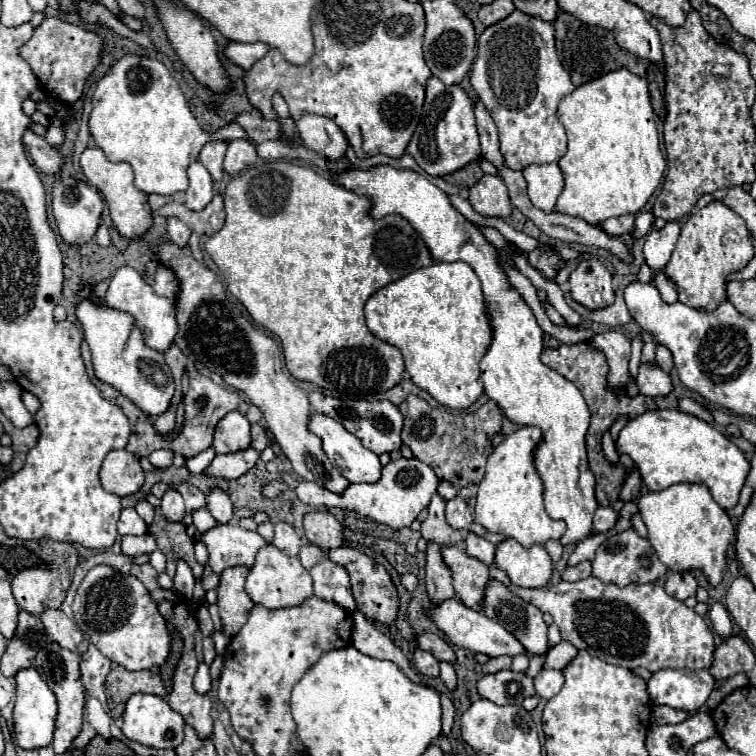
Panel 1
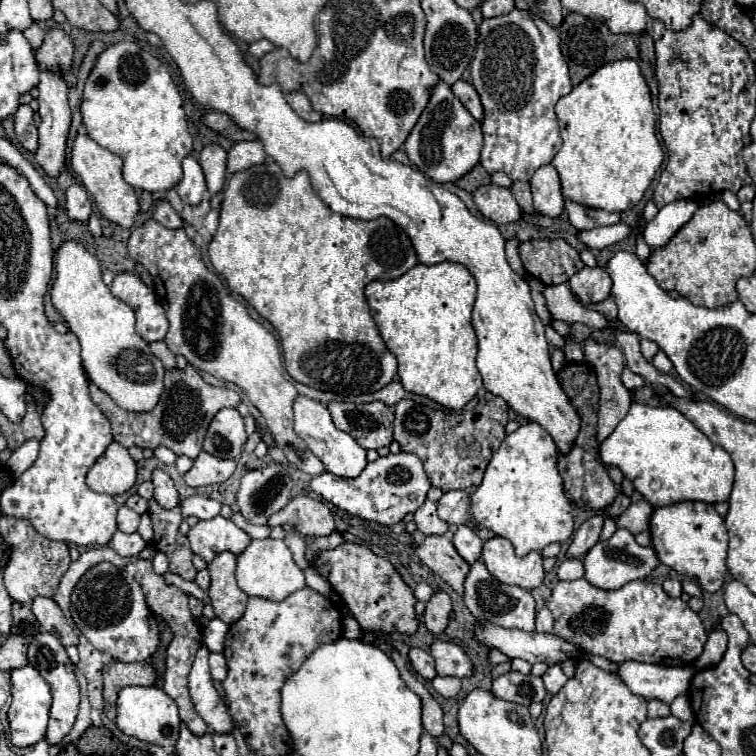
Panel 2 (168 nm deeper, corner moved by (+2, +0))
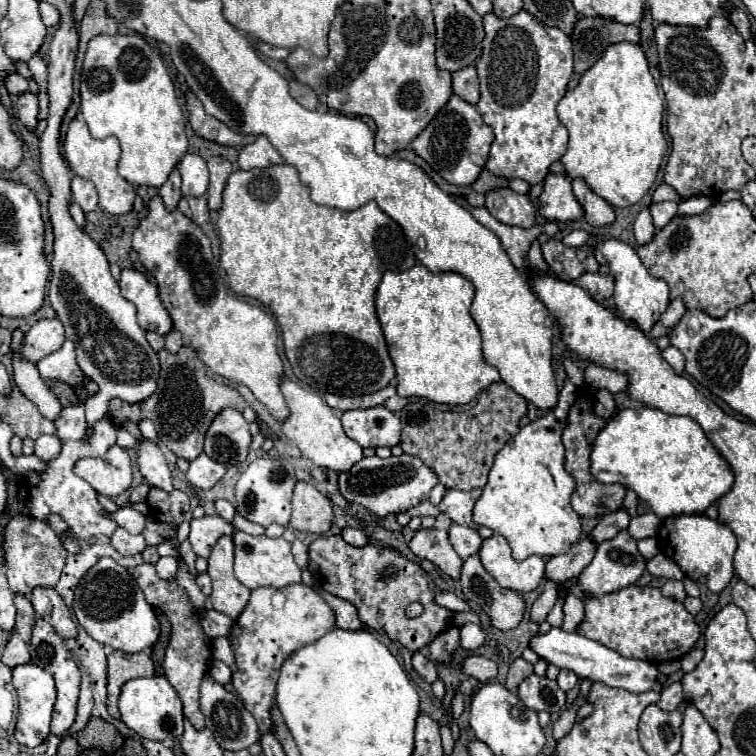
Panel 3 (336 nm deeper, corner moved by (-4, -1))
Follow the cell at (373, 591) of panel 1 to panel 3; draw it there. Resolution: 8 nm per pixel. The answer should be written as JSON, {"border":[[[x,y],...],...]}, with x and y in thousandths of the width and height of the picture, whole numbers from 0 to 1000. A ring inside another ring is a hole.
{"border":[[[423,709],[410,720],[410,757],[431,783],[466,796],[487,831],[511,839],[516,847],[529,849],[545,862],[558,860],[577,839],[582,839],[582,833],[587,833],[587,823],[593,823],[595,807],[571,796],[577,786],[574,770],[553,746],[524,728],[503,728],[497,722],[471,725],[458,720],[450,709]],[[545,796],[561,802],[558,815],[540,817],[534,812],[537,802]]]}

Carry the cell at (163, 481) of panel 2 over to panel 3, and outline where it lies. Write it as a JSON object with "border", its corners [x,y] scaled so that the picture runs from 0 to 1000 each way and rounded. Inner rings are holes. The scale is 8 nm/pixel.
{"border":[[[198,582],[183,585],[183,619],[185,619],[188,630],[196,635],[196,640],[214,646],[217,651],[230,648],[222,614],[214,603],[214,595],[204,585],[198,585]]]}

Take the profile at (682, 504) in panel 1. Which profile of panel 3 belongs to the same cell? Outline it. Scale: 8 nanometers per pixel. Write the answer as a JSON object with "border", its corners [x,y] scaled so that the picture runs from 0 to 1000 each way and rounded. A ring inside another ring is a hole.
{"border":[[[931,680],[886,683],[876,688],[876,696],[870,701],[873,730],[892,741],[913,767],[923,767],[926,762],[931,762],[942,783],[955,783],[970,765],[974,720],[974,709],[960,693],[952,693],[950,688],[942,688]]]}

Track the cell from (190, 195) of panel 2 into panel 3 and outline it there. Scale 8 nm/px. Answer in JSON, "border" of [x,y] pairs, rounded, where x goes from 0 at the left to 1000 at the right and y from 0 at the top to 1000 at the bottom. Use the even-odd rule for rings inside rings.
{"border":[[[246,204],[238,214],[241,257],[246,262],[265,262],[275,251],[275,222],[262,204]]]}

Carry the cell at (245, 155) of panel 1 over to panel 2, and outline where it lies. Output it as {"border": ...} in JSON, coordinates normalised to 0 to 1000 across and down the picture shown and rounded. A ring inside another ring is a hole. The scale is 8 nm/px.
{"border":[[[336,184],[336,187],[310,189],[307,197],[302,200],[302,229],[325,226],[333,218],[349,216],[349,210],[352,210],[352,202],[349,202],[347,187]]]}

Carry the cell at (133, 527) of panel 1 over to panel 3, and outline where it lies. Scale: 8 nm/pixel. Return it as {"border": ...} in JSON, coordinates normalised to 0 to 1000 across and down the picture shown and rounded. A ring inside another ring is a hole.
{"border":[[[161,672],[153,680],[148,680],[148,685],[156,690],[156,696],[169,701],[172,706],[188,706],[190,693],[193,693],[193,685],[175,672]]]}

